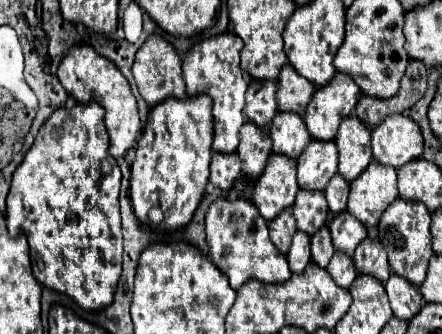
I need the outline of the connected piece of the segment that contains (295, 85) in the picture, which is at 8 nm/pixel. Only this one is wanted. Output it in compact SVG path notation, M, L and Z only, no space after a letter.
M285 64L279 76L279 88L277 88L277 106L281 112L295 112L303 116L311 96L315 92L315 86L309 84L307 78L299 76L291 64Z

